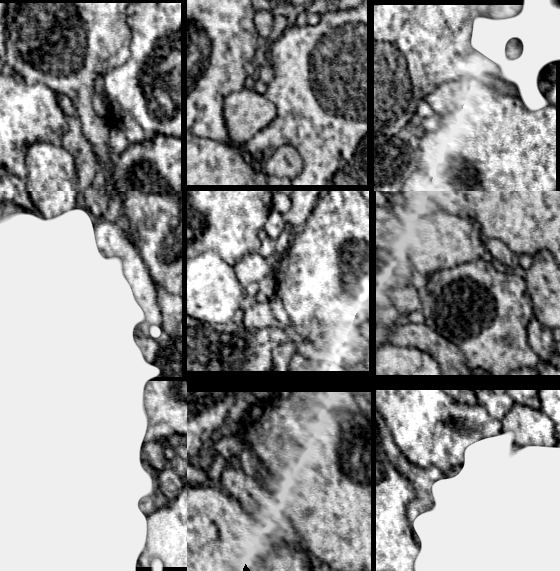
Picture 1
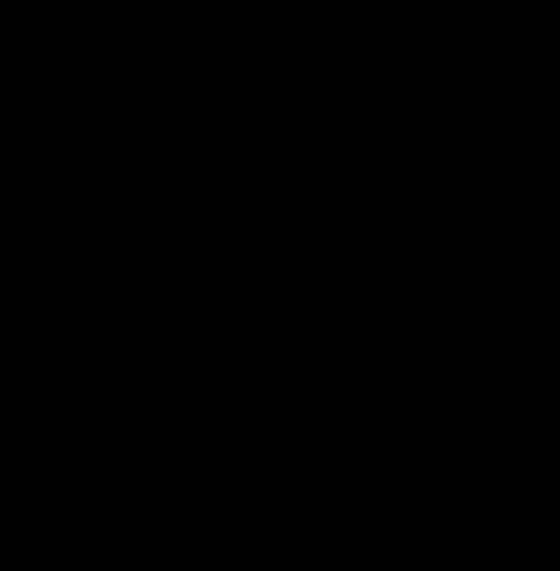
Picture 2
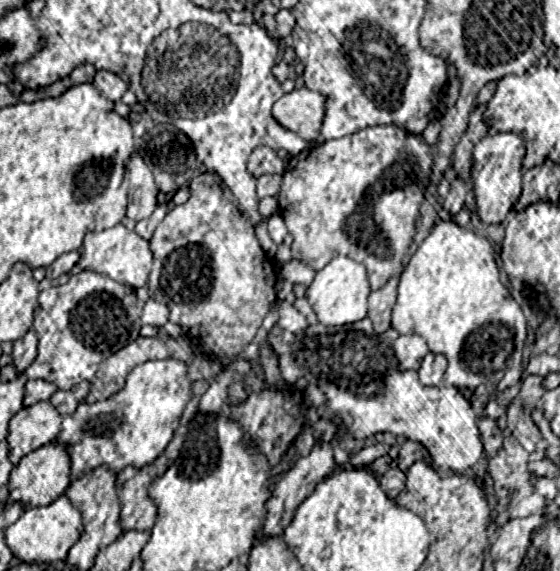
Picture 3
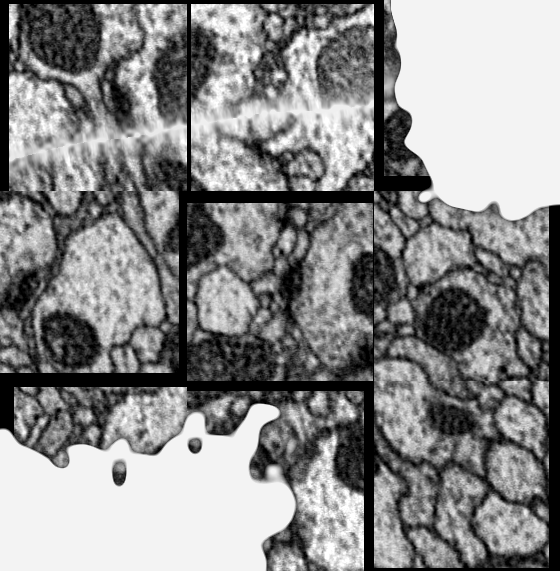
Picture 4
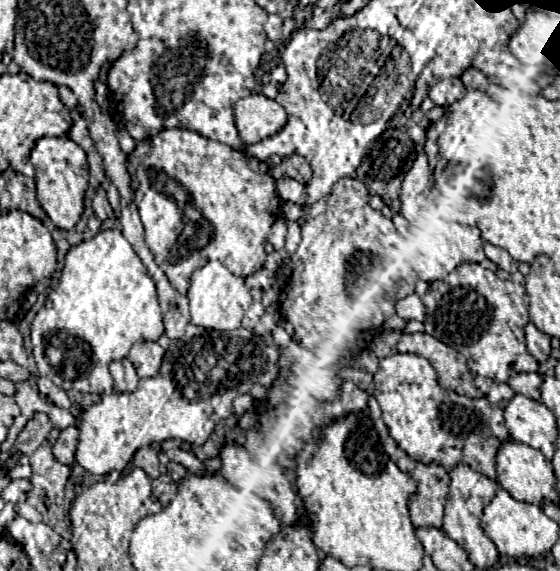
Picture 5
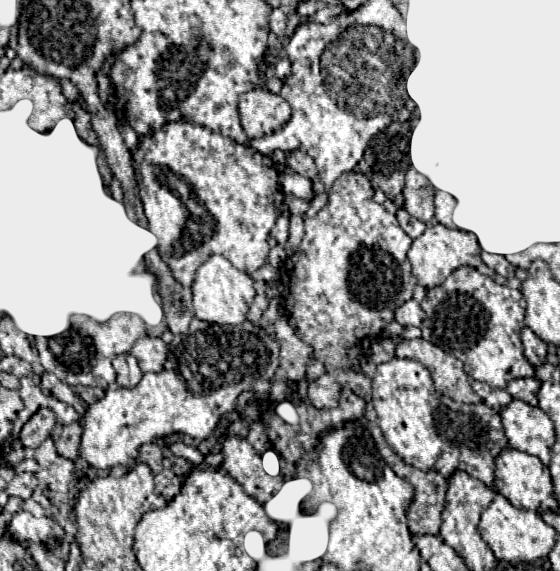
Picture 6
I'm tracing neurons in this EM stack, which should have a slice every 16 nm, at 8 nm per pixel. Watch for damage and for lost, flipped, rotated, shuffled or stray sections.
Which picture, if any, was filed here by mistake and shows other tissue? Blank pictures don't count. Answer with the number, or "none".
none

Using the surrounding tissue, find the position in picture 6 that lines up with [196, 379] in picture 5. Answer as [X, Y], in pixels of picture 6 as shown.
[199, 373]

